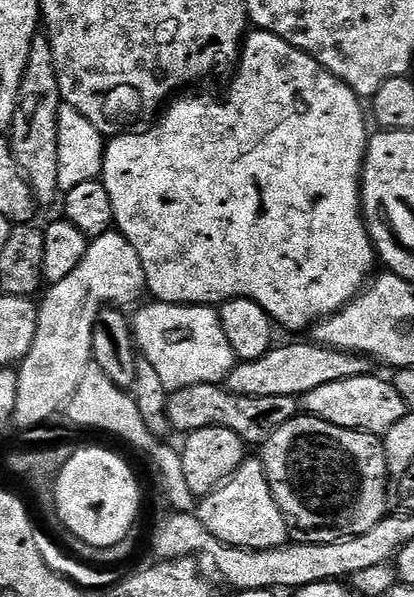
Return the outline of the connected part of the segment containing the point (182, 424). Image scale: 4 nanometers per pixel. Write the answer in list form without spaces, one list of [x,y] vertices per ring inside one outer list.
[[[222,384],[188,386],[169,393],[166,401],[166,419],[176,433],[189,434],[201,428],[227,428],[250,446],[261,446],[280,426],[299,415],[300,404],[293,396],[280,398],[252,398],[232,394]]]

